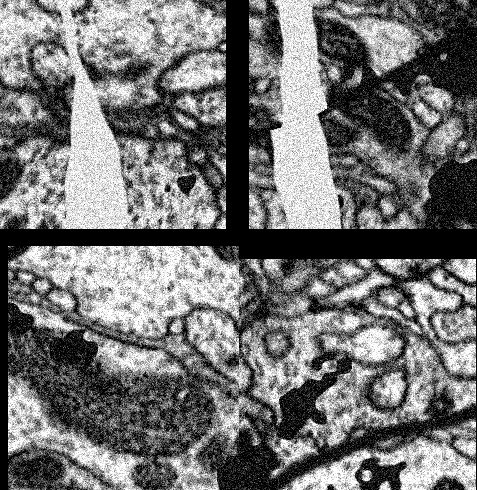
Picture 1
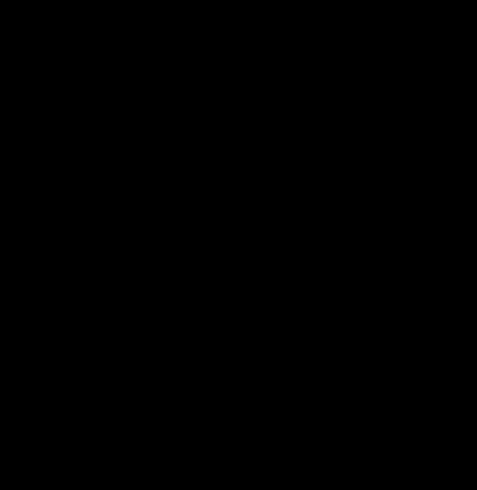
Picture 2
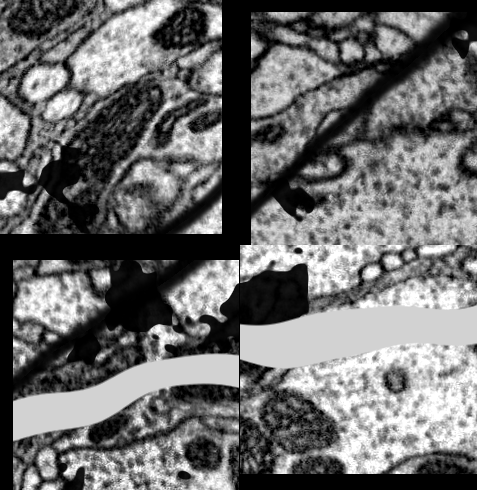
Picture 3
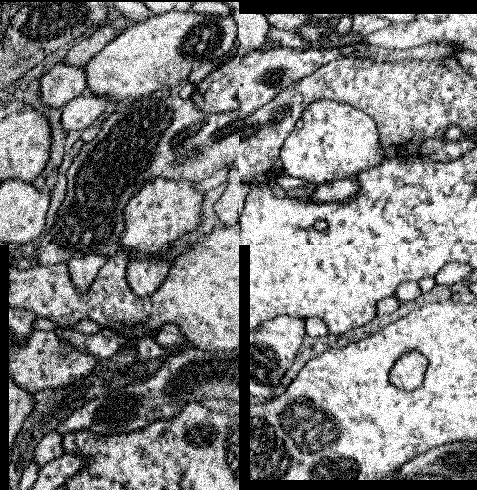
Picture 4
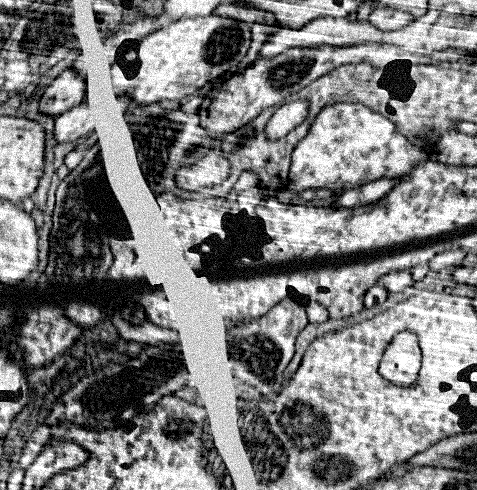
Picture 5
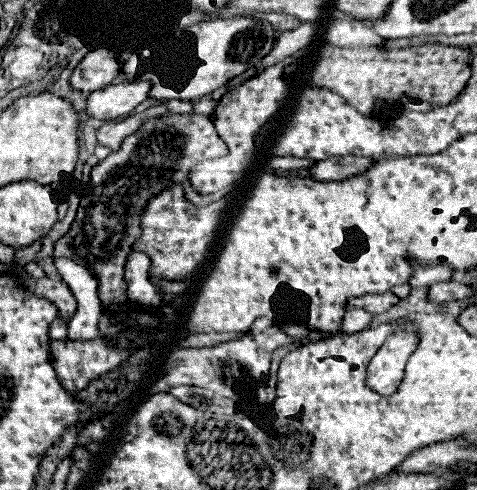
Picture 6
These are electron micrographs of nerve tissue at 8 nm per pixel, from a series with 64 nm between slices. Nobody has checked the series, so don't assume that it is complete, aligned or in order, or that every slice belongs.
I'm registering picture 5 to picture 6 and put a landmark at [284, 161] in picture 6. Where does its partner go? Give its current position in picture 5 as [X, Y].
[322, 193]

